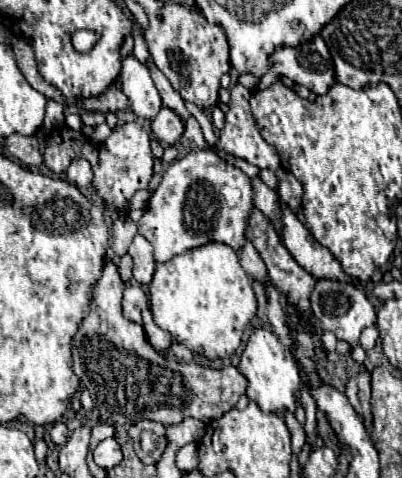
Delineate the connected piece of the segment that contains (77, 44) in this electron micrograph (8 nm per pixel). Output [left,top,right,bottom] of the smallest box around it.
[73,31,99,53]

